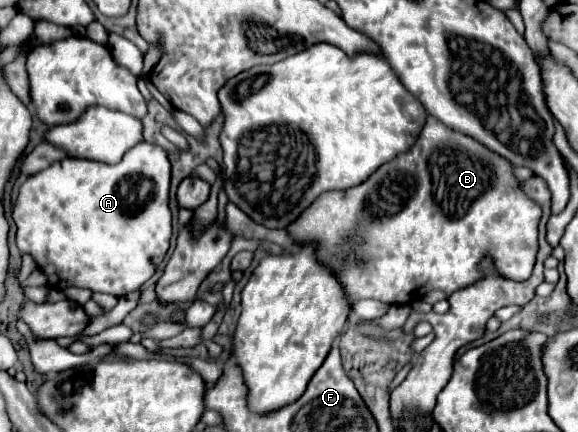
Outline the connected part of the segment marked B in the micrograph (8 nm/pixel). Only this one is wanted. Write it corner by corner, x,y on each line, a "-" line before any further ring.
428,116
410,152
398,154
392,162
380,166
360,186
324,192
288,232
296,242
318,240
320,262
338,274
352,300
374,298
386,304
410,304
416,296
422,298
432,290
452,294
476,284
482,278
480,262
484,258
492,260
496,274
502,278
530,278
534,252
538,252
540,218
542,208
520,190
520,182
514,178
514,166
506,158

